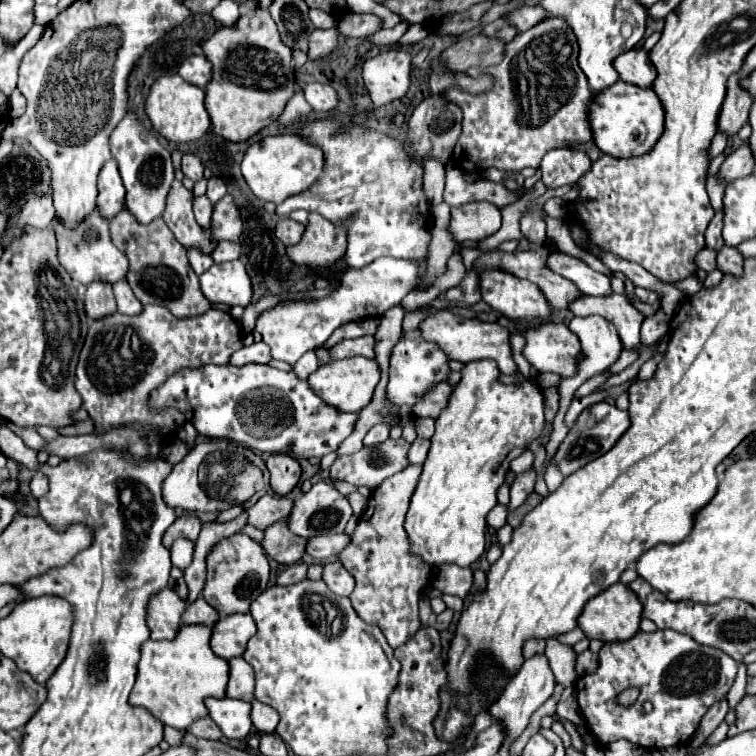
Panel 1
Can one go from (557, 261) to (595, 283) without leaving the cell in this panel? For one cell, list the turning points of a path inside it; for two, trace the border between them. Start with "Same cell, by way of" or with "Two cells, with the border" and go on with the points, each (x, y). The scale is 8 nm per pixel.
Same cell, by way of (574, 265)

